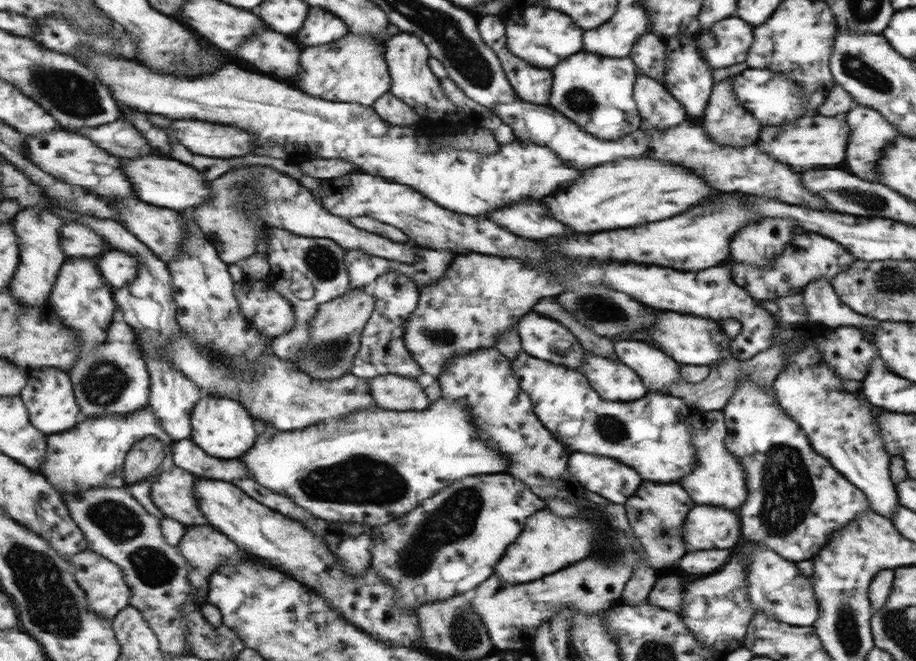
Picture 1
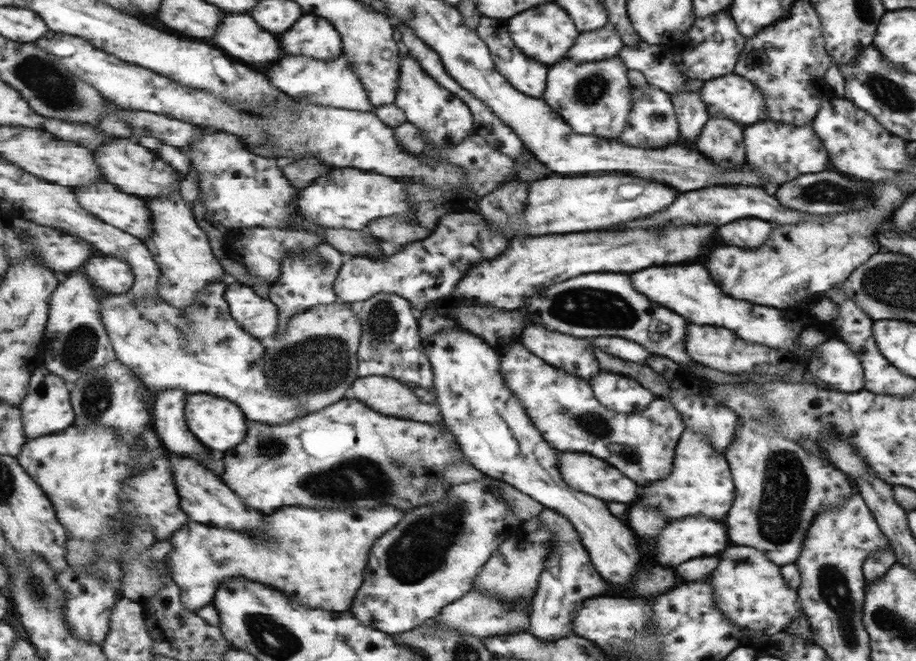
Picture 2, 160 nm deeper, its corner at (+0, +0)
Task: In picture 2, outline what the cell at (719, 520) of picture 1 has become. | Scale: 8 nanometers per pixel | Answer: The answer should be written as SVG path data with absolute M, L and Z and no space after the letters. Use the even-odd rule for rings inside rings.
M687 518L687 520L675 520L667 524L663 532L653 542L653 556L661 566L677 566L681 562L687 562L689 558L699 558L699 556L711 556L727 546L727 531L723 524L711 522L705 518Z

